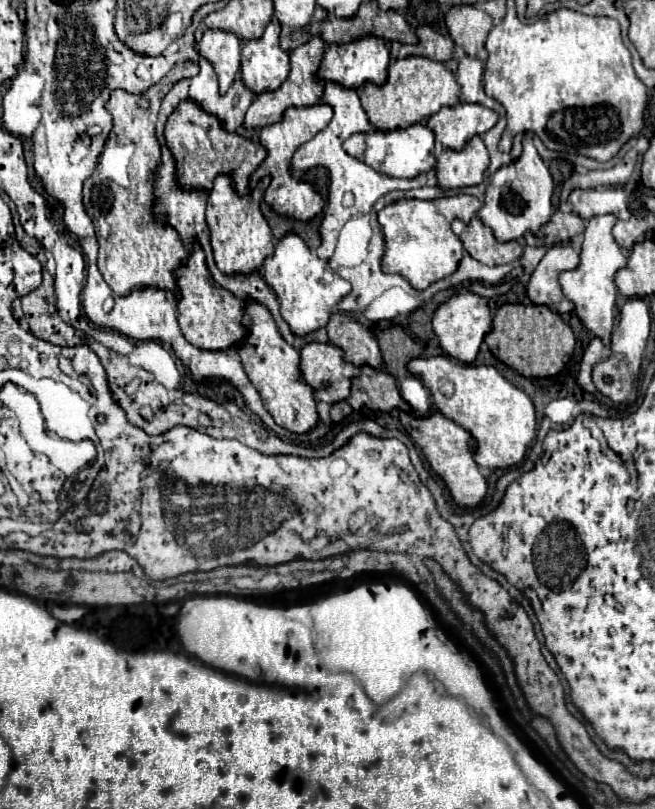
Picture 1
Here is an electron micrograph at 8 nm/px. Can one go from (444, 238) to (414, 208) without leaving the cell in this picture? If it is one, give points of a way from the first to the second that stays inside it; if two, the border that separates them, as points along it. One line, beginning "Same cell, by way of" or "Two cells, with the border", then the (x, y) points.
Same cell, by way of (432, 224)

